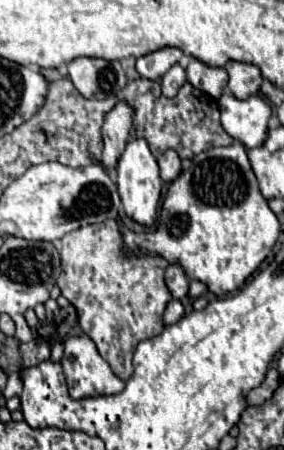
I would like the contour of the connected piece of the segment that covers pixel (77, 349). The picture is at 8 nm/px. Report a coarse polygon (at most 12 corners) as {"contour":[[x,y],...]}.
{"contour":[[92,339],[64,343],[62,367],[74,399],[114,395],[114,375]]}

